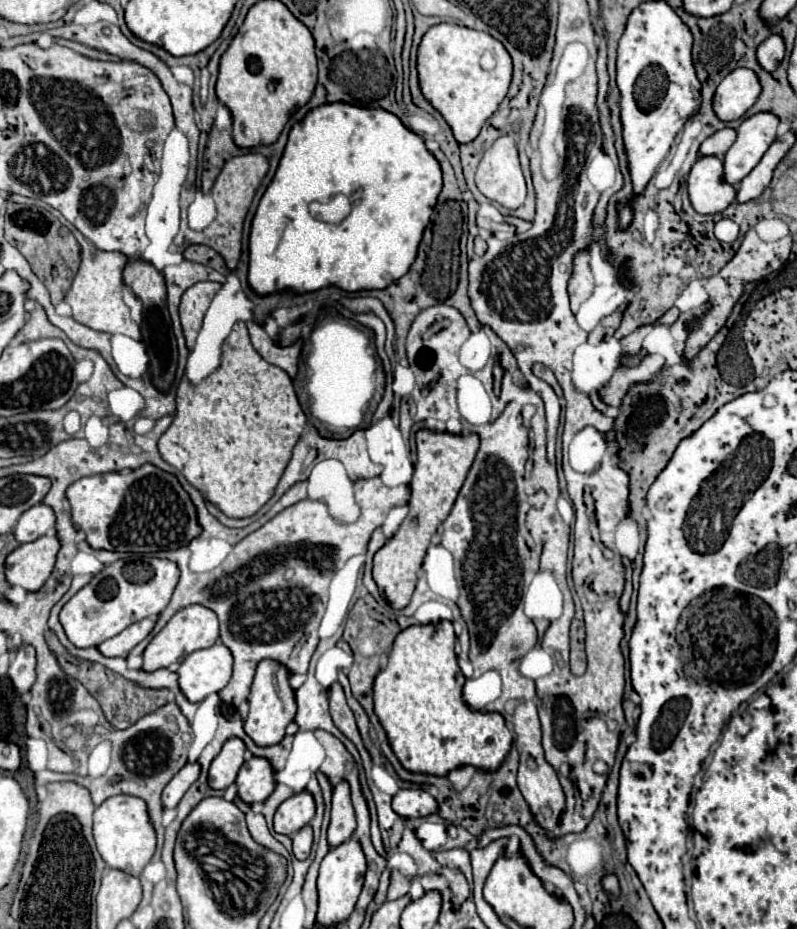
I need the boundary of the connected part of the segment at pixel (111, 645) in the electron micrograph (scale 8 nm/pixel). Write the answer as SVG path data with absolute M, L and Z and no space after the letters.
M142 619L126 627L120 635L110 637L104 643L100 643L98 649L106 657L126 657L152 629L154 629L154 619Z

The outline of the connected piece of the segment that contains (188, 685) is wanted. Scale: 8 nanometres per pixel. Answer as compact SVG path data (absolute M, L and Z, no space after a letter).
M216 643L212 647L190 653L178 669L178 683L188 701L198 703L210 693L222 691L232 677L234 657L226 645Z

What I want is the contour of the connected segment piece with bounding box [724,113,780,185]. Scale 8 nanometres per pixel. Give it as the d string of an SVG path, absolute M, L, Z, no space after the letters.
M756 113L738 129L734 145L724 157L724 179L732 185L738 185L762 159L770 143L776 139L778 117L774 113Z

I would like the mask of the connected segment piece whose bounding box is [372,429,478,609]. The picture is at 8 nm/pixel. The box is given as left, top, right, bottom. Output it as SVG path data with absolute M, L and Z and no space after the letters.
M420 429L416 433L418 443L418 461L414 467L414 477L410 483L412 497L408 501L408 517L398 527L398 531L386 541L382 549L374 555L374 581L392 609L402 609L410 603L410 597L416 587L418 569L422 567L422 559L430 545L432 535L438 525L448 517L458 491L466 479L466 473L474 461L478 451L478 435L476 433L440 433L432 429Z

